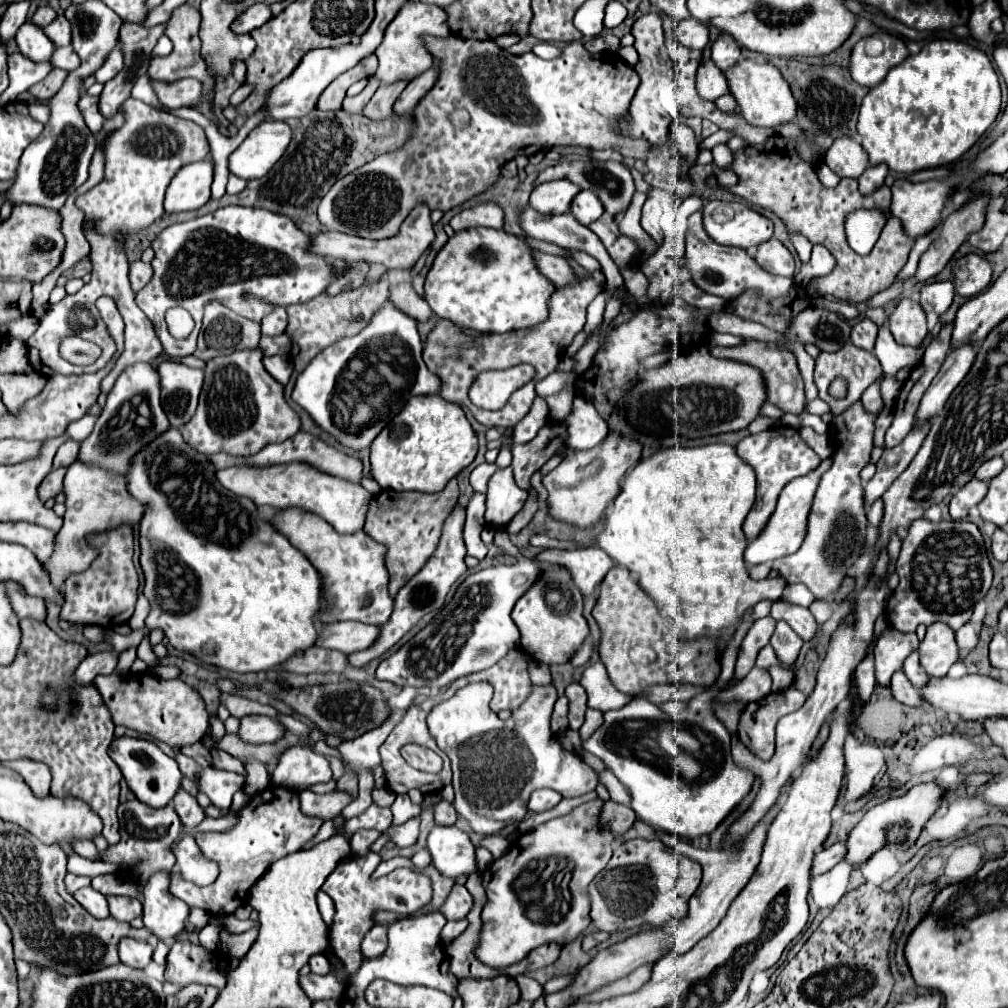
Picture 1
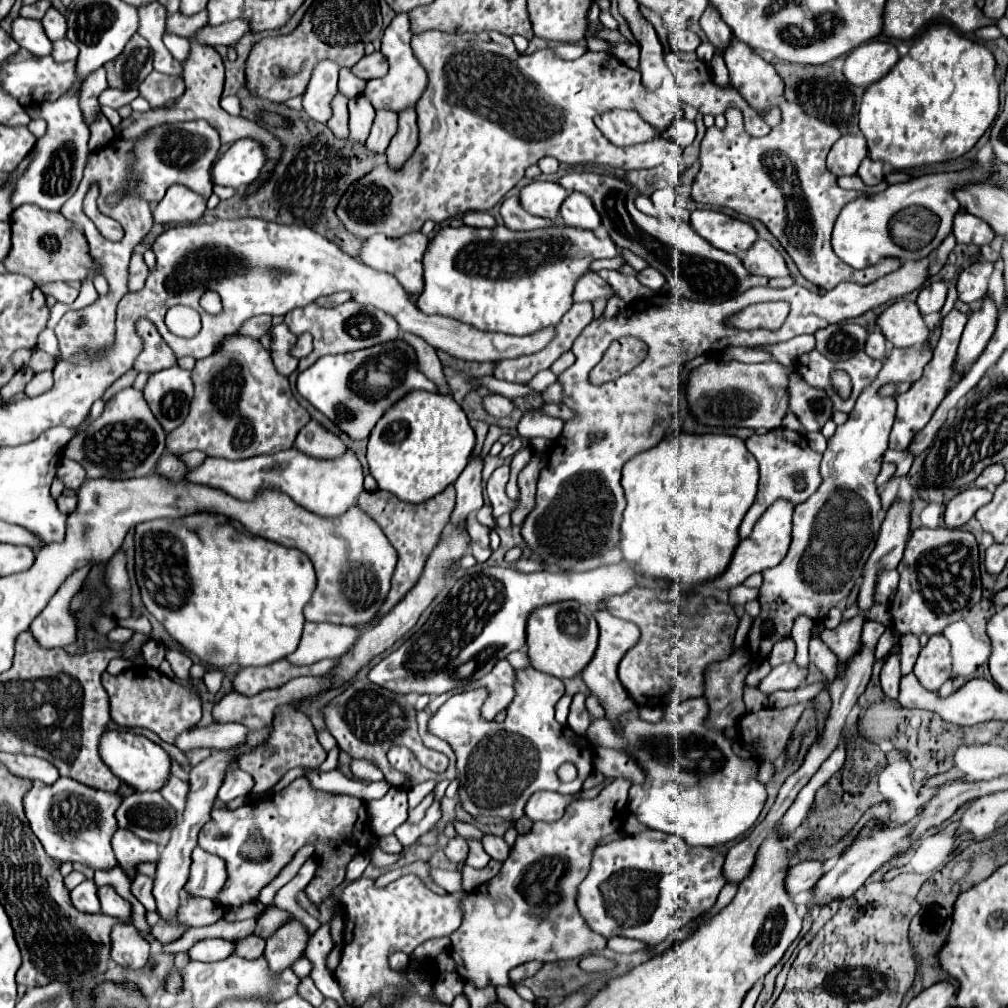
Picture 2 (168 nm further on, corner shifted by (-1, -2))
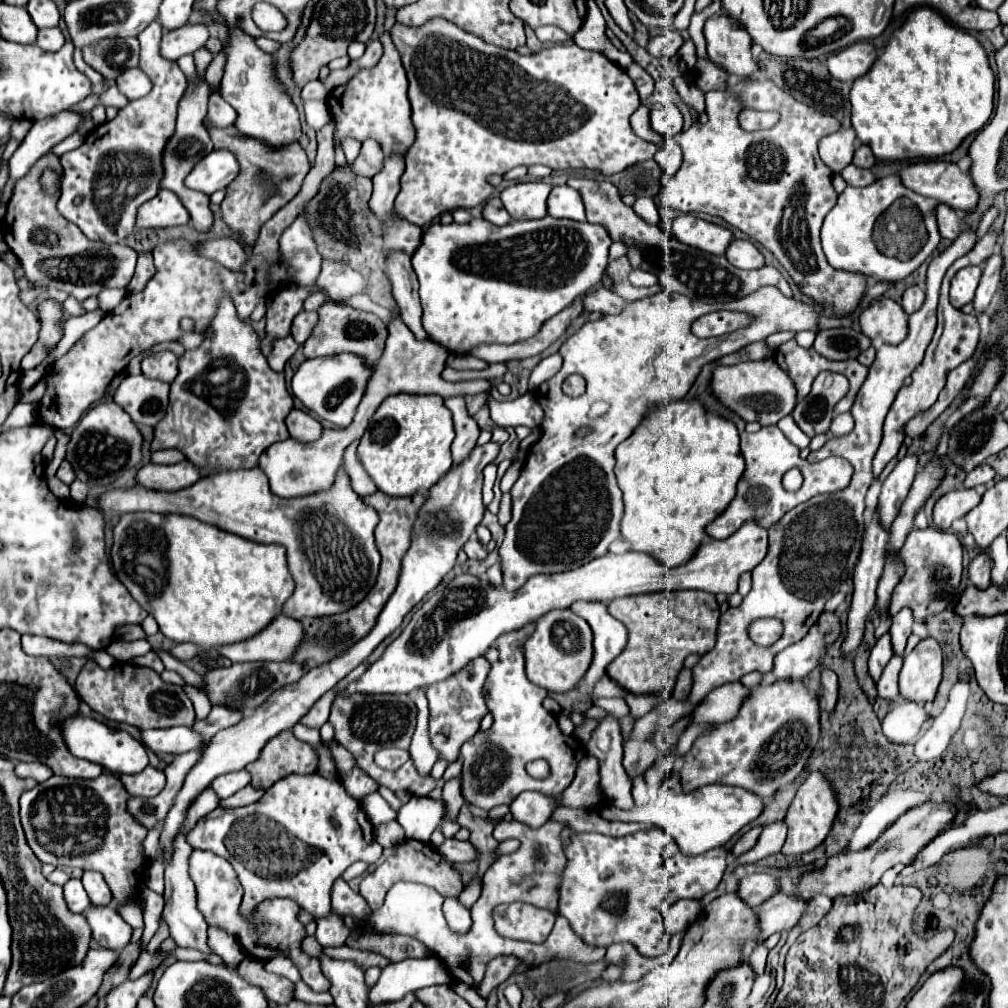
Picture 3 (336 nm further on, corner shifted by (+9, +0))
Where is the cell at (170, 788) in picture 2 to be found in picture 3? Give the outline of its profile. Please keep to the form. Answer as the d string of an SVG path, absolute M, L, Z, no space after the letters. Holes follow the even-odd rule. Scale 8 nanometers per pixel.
M145 767L141 773L121 777L125 789L129 795L141 795L141 797L153 797L165 787L165 773L155 767Z

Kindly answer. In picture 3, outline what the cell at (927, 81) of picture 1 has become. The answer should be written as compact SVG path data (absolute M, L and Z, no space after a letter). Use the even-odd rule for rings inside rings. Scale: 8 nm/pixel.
M917 9L893 33L885 53L873 63L873 69L853 83L851 123L857 139L869 145L879 161L937 159L955 151L967 135L979 131L989 121L993 93L995 77L981 43L963 29L949 25L935 9Z

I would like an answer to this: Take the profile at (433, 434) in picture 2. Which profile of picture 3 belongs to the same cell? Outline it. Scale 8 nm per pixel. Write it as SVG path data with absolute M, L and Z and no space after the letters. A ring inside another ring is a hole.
M391 395L387 397L379 409L375 411L373 419L369 421L369 427L365 435L359 441L357 455L369 473L369 477L375 481L377 489L391 495L391 497L411 497L417 491L429 491L439 479L447 475L447 471L453 465L451 459L451 441L455 439L453 431L453 419L451 411L443 405L443 397L439 395Z

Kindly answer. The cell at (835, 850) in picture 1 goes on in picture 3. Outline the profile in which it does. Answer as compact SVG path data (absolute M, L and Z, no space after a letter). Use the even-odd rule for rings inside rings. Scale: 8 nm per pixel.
M753 873L739 881L739 895L753 907L759 907L763 901L773 897L779 889L777 877L769 873Z

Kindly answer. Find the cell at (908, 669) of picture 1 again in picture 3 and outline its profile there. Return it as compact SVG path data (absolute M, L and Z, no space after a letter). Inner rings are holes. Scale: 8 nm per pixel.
M901 609L901 613L893 615L893 625L891 625L891 645L893 645L893 653L903 657L905 653L905 645L907 645L907 637L911 635L911 625L913 625L913 617L909 613L909 609Z

